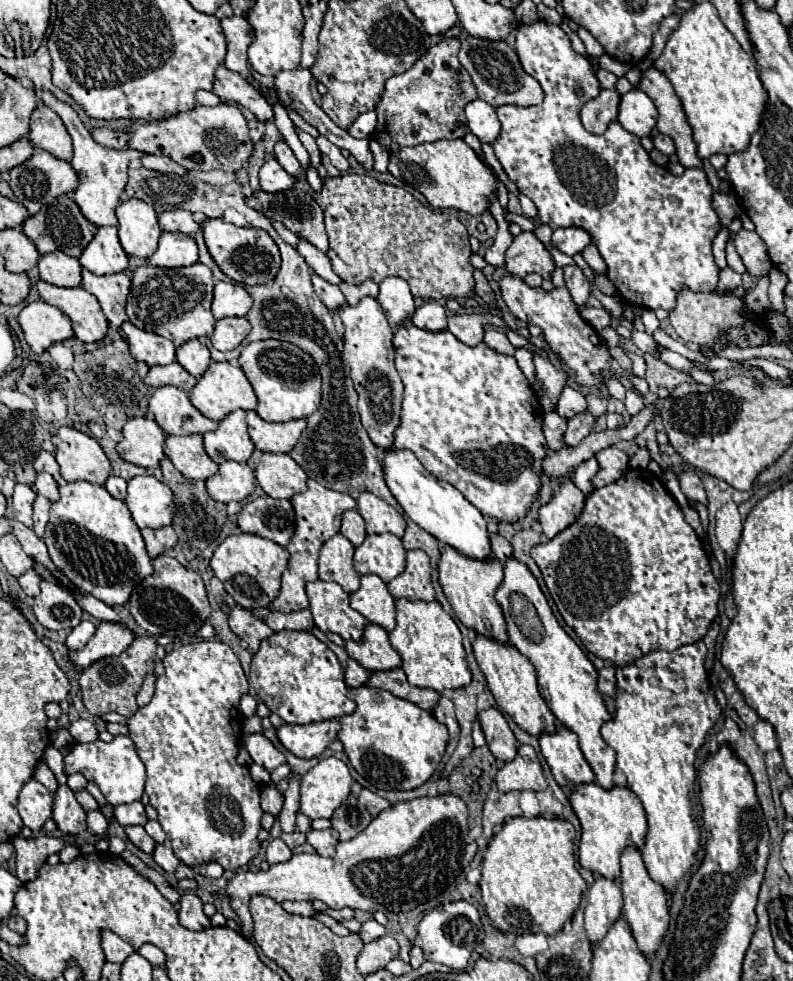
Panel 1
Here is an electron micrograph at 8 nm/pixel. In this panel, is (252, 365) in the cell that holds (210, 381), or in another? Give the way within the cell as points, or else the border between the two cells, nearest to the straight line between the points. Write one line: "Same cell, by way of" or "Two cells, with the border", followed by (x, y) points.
Two cells, with the border (239, 365), (243, 369), (245, 376), (247, 376), (247, 380), (249, 380), (251, 386), (253, 386), (255, 394), (257, 395), (258, 406), (256, 411)

